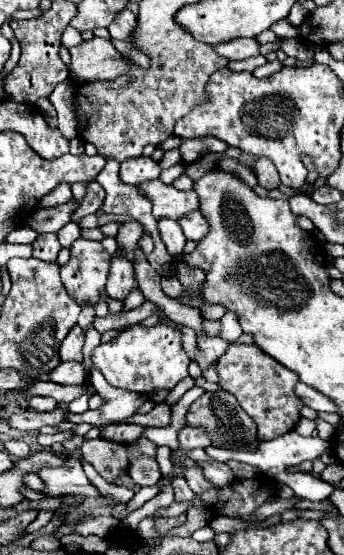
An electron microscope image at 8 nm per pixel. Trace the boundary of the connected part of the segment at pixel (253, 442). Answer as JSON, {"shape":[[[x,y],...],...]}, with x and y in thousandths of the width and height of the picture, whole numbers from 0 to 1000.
{"shape":[[[645,701],[640,708],[593,708],[581,719],[570,719],[541,748],[541,759],[558,769],[593,769],[616,805],[645,805],[669,813],[744,813],[750,809],[756,795],[750,795],[744,762],[709,744],[686,715]]]}

